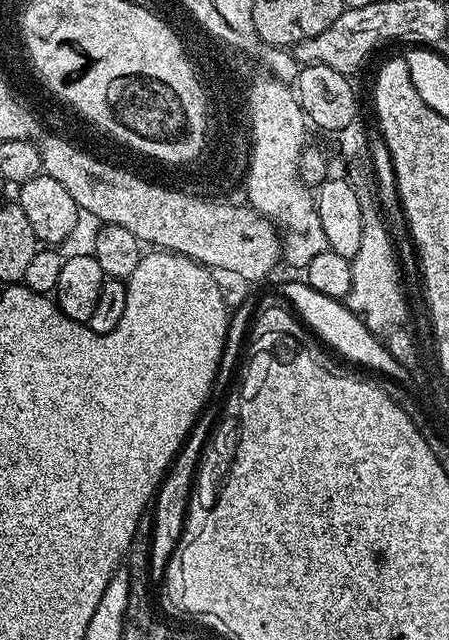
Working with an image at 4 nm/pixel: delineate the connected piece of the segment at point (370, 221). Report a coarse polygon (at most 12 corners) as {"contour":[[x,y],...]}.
{"contour":[[370,131],[338,132],[359,200],[359,250],[344,303],[379,335],[410,312],[394,242],[378,207]]}

